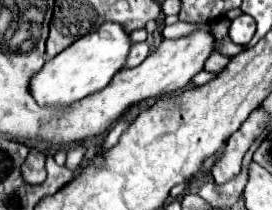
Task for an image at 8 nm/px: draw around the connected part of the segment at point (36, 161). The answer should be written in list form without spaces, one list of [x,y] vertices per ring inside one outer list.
[[[30,150],[30,156],[26,158],[22,166],[22,176],[28,184],[42,184],[46,180],[46,168],[44,168],[44,154],[40,150]]]

